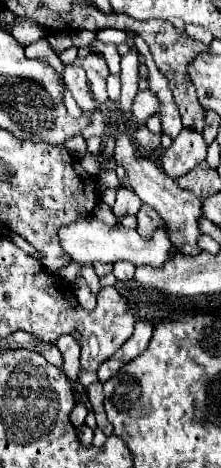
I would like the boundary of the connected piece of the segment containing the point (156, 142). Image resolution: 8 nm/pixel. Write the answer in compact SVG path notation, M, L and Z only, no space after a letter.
M140 126L136 132L134 132L134 138L136 138L136 144L146 148L146 150L156 150L160 148L160 138L162 138L162 132L160 134L154 134L150 132L146 126Z

